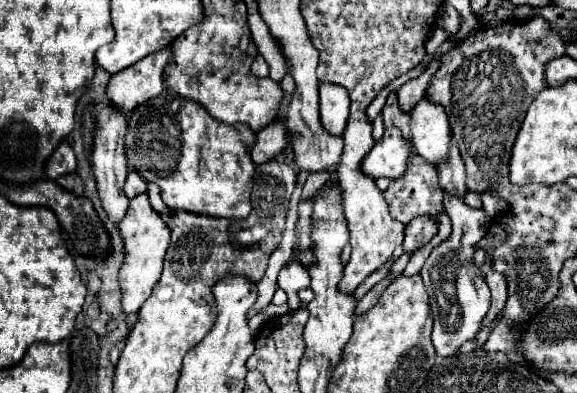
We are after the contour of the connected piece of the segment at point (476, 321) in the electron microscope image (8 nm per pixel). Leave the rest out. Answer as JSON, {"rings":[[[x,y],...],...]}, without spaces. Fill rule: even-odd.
{"rings":[[[445,196],[445,212],[451,218],[453,232],[449,238],[439,242],[421,268],[421,278],[431,298],[431,312],[435,318],[433,324],[433,346],[439,356],[453,356],[467,340],[473,340],[481,330],[481,322],[487,316],[491,292],[481,270],[473,264],[473,254],[477,242],[487,234],[491,218],[485,210],[469,208],[463,198]]]}

